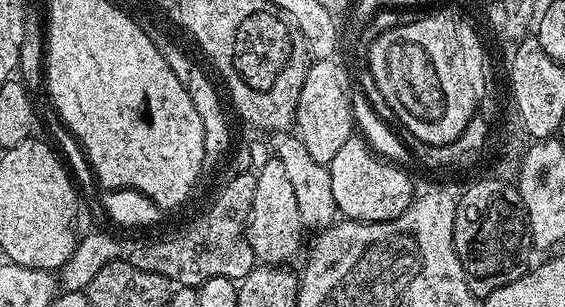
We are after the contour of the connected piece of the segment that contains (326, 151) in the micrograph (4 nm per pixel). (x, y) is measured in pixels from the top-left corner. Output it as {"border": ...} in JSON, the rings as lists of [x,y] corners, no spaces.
{"border":[[[319,59],[308,68],[305,83],[295,112],[294,132],[305,143],[305,151],[317,159],[317,163],[330,166],[333,155],[353,136],[356,128],[355,114],[351,111],[353,88],[347,73],[335,59]]]}

